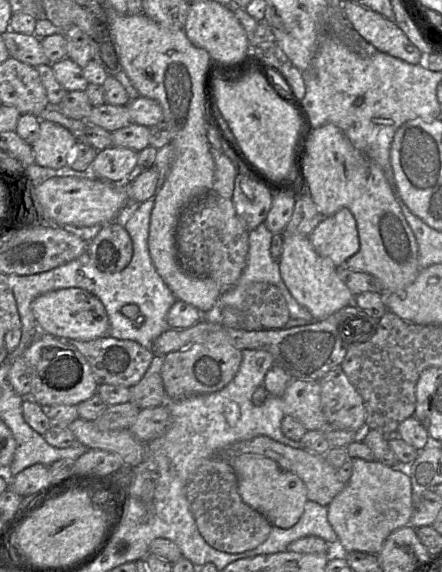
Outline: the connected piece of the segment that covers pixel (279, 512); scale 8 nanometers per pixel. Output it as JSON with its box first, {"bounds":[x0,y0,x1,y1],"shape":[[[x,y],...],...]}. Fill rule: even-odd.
{"bounds":[228,453,308,529],"shape":[[[254,453],[239,455],[228,462],[236,473],[238,492],[243,501],[261,513],[272,526],[289,529],[300,520],[308,500],[301,478],[282,469],[274,460]]]}

